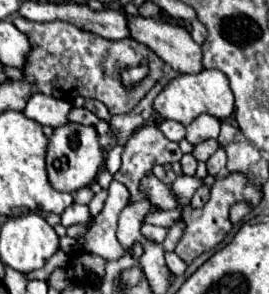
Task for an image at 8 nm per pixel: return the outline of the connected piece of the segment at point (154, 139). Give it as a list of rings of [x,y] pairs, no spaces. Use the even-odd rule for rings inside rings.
[[[142,126],[138,128],[128,142],[124,144],[122,152],[122,166],[114,174],[114,180],[122,182],[130,190],[130,202],[138,202],[146,198],[140,192],[140,180],[146,172],[152,170],[154,164],[170,164],[182,158],[182,150],[176,142],[168,140],[158,126]]]

